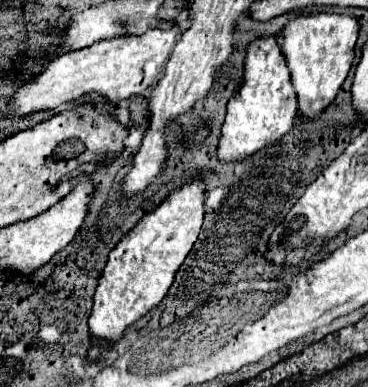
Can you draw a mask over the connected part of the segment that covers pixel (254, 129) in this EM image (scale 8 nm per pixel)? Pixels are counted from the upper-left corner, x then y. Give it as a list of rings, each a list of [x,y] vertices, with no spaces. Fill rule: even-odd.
[[[274,36],[256,38],[248,44],[244,60],[244,82],[234,90],[228,100],[228,112],[222,126],[222,136],[218,144],[220,160],[240,160],[248,158],[264,146],[272,146],[282,138],[294,124],[296,118],[296,96],[290,82],[290,70],[286,58]]]

